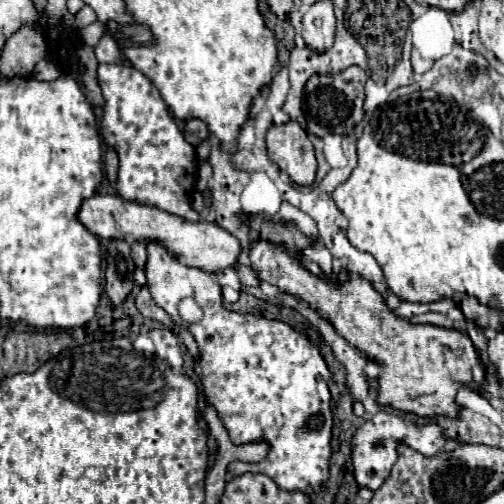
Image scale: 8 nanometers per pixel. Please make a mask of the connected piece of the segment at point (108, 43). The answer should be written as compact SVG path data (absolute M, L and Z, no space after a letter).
M104 34L100 38L100 44L96 46L96 58L98 58L98 62L104 62L104 64L124 62L124 56L120 54L120 48L118 48L116 40L110 34Z

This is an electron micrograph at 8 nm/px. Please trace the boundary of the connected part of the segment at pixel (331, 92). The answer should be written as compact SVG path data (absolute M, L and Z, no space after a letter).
M350 66L344 72L336 74L336 76L328 76L328 74L316 74L308 80L306 88L304 88L304 116L306 116L306 124L310 132L316 132L316 124L324 128L324 132L328 134L350 134L354 130L354 126L364 118L364 84L368 80L368 74L358 68L358 66Z

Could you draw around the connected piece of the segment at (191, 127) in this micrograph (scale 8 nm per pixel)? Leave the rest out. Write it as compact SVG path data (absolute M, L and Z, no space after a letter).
M188 120L186 122L186 130L184 130L184 136L186 140L192 144L192 146L198 146L200 142L204 142L208 138L208 126L204 120Z

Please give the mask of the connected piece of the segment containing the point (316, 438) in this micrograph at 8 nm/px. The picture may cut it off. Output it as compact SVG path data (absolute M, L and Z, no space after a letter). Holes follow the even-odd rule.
M154 240L148 242L146 280L156 306L166 310L198 342L202 358L194 364L194 370L204 384L206 400L216 408L232 444L266 440L270 446L262 462L230 462L228 472L232 476L260 472L284 490L302 490L314 496L328 478L332 436L330 392L326 386L330 372L320 350L284 322L226 310L216 274L180 264ZM186 296L194 296L204 310L204 318L196 324L186 324L178 316L178 302ZM310 416L324 416L326 420L320 428L310 428Z

